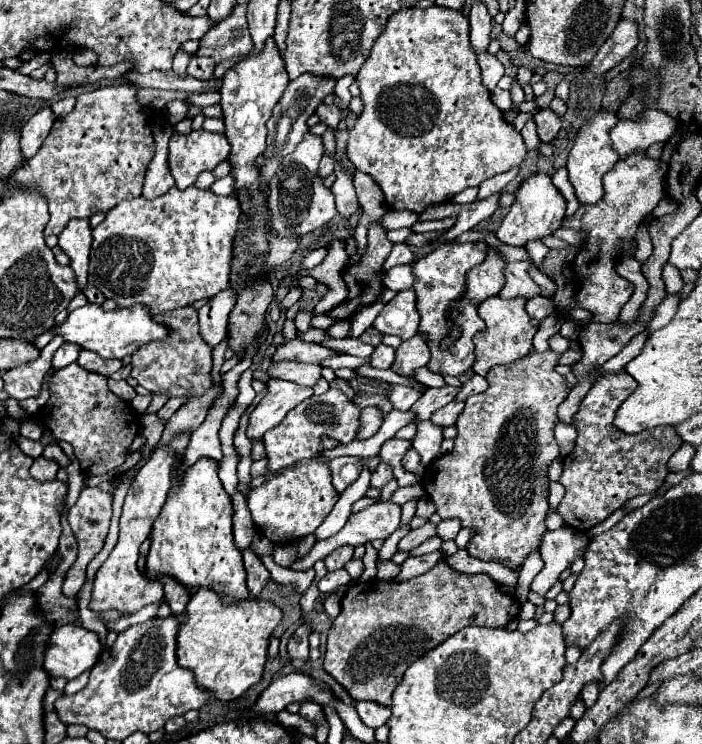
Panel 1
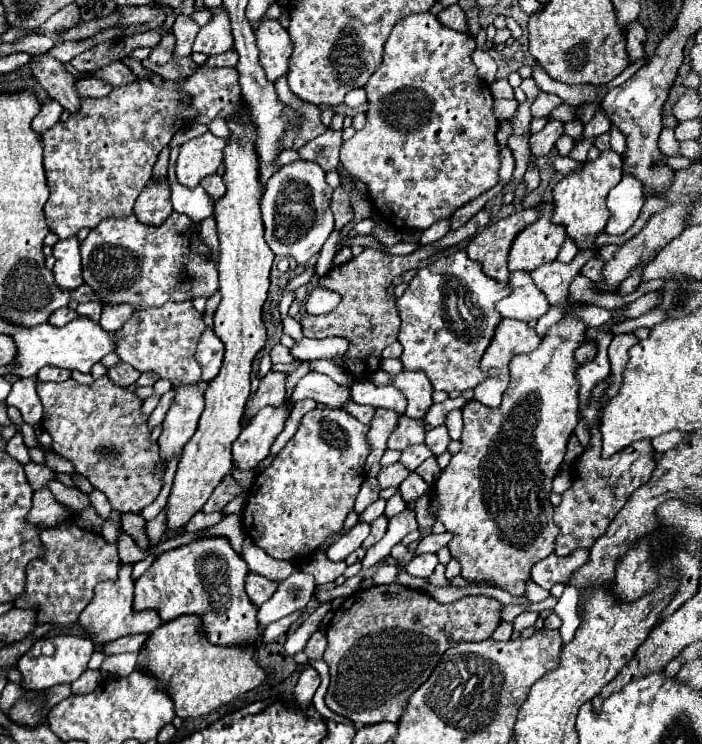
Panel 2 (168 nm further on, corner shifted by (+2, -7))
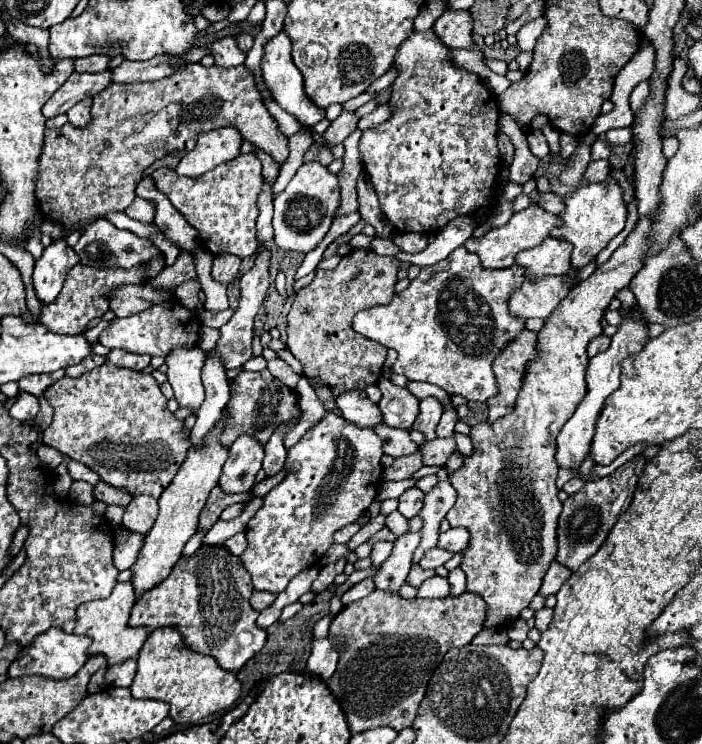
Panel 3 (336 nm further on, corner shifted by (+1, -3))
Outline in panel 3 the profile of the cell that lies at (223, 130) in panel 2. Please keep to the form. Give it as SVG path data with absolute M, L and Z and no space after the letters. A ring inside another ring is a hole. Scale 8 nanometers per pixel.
M253 147L252 153L256 154L260 161L263 163L264 169L262 169L262 177L266 179L266 181L270 181L270 183L274 184L278 174L280 167L279 165L272 159L272 157L257 147Z

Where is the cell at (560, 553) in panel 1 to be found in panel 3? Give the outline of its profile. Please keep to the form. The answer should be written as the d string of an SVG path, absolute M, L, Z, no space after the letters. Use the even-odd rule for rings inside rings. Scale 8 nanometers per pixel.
M552 561L550 563L550 569L546 571L546 575L544 575L544 579L542 579L542 587L540 587L540 593L544 595L544 597L548 597L548 595L552 595L552 593L558 593L558 589L562 587L562 583L570 577L570 569L568 567L564 567L562 563L558 563L558 561Z

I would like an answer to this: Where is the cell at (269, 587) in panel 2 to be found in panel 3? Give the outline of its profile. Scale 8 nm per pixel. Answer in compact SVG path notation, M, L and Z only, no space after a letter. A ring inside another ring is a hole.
M254 591L252 597L250 597L250 605L252 605L256 611L262 611L264 607L272 605L274 599L276 599L276 595L270 593L270 591Z

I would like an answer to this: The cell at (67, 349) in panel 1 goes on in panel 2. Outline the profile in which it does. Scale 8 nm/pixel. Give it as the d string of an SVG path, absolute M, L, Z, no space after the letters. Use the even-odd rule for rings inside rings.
M45 367L41 371L37 371L37 381L45 383L45 381L67 381L71 377L71 371L59 369L59 367Z

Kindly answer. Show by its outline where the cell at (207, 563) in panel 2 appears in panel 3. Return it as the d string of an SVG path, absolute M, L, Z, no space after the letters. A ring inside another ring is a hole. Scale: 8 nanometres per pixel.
M202 545L192 557L178 559L174 571L162 583L136 599L128 623L132 627L148 627L150 631L166 625L178 627L194 651L212 655L218 665L228 671L238 671L266 643L266 631L256 623L258 611L254 611L248 603L252 589L250 573L236 555L230 555L230 551L222 545ZM240 631L254 635L250 647L240 649L236 641Z

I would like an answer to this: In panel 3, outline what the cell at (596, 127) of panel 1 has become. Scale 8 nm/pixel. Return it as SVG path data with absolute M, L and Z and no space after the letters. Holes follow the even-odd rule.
M610 169L610 175L606 177L606 181L602 183L590 183L590 185L580 185L576 187L572 193L568 193L566 197L562 197L564 201L564 211L558 215L562 219L562 225L560 227L554 227L550 231L552 237L558 237L558 239L566 239L572 243L572 265L574 267L584 267L588 261L592 261L606 245L612 237L616 237L622 229L624 229L624 223L626 223L626 201L624 201L624 191L622 191L622 185L612 177L612 169Z

